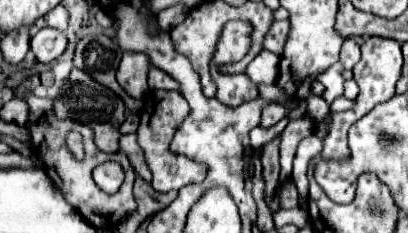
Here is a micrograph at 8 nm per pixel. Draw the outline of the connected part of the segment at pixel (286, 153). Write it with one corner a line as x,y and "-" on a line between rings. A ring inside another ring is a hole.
302,118
302,120
290,120
288,126
284,128
284,132
280,134
280,180
286,182
290,180
290,172
292,172
292,160
296,154
296,146
302,138
312,134
312,120
310,118

